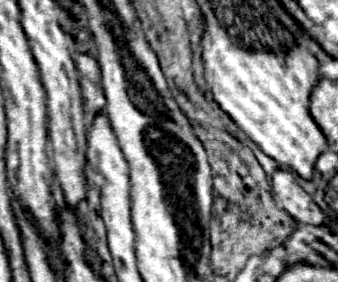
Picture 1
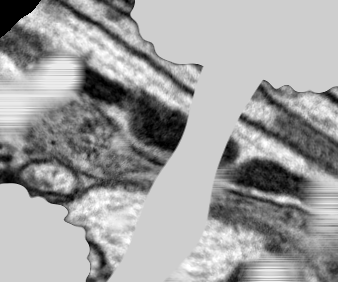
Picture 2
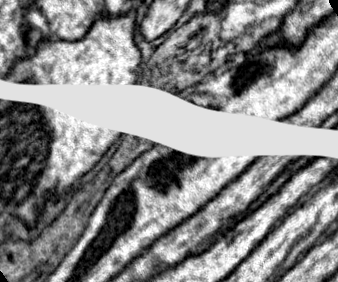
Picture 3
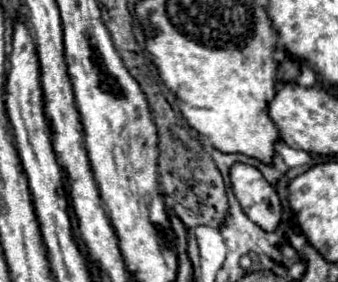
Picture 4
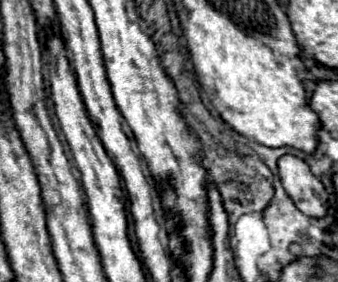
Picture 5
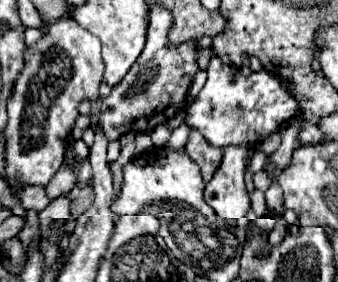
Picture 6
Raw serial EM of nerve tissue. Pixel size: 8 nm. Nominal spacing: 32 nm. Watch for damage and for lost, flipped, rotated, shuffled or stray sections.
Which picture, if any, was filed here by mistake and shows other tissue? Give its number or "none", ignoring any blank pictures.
6

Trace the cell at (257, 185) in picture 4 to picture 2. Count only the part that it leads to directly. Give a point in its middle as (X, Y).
(49, 177)

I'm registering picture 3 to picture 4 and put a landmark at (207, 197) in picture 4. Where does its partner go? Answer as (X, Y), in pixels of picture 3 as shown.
(187, 46)

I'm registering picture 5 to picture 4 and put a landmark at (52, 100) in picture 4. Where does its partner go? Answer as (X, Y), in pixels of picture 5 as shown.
(96, 108)

